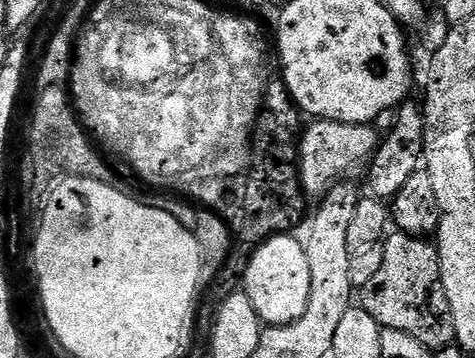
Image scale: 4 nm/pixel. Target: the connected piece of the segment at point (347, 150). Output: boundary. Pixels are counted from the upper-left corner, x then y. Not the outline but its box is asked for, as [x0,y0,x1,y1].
[299,120,378,199]

